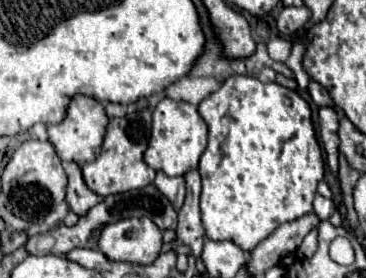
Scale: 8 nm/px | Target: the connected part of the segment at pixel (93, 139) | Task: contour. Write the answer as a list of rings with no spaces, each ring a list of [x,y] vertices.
[[[81,94],[73,96],[65,120],[61,124],[47,128],[49,130],[49,142],[55,146],[59,158],[63,162],[77,162],[77,164],[93,162],[101,152],[107,122],[109,122],[109,118],[105,114],[105,108],[101,106],[101,102],[97,102],[95,98],[89,98],[89,96],[81,96]]]

